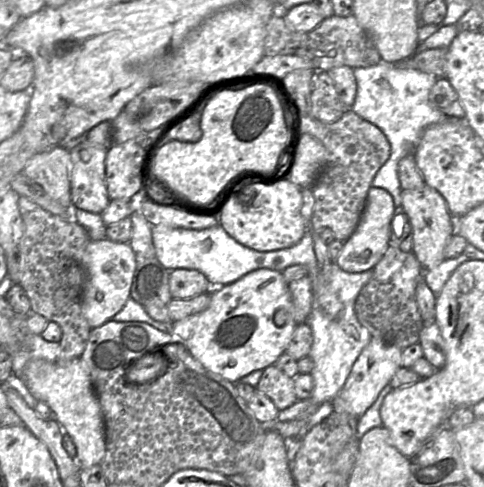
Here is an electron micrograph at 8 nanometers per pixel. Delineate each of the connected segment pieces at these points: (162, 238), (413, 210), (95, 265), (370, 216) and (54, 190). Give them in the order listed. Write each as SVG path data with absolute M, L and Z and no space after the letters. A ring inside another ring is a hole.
M220 224L203 230L156 225L152 228L152 237L156 258L166 269L198 270L206 276L212 285L212 289L220 289L239 280L247 273L261 268L282 272L289 266L301 264L307 268L311 281L318 274L312 229L310 227L295 245L267 252L256 251L240 244Z
M428 185L414 190L402 190L401 200L401 206L412 228L411 252L424 270L433 269L444 260L444 249L450 238L456 233L456 219L449 212L444 198Z
M109 239L91 240L82 256L82 265L85 270L85 284L81 309L93 329L112 320L130 298L137 256L128 243L117 243Z
M370 187L366 204L353 234L344 242L344 246L334 262L344 271L359 273L372 270L381 260L390 246L390 222L394 213L391 194L380 187Z
M53 147L37 153L27 162L22 173L41 185L62 206L72 205L71 158L66 148Z

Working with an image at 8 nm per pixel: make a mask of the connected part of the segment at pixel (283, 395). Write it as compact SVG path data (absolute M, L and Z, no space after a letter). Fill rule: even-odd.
M275 364L262 370L255 389L268 397L279 411L290 407L297 401L294 377L287 376Z

